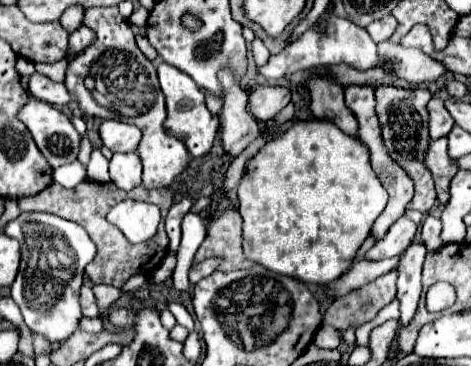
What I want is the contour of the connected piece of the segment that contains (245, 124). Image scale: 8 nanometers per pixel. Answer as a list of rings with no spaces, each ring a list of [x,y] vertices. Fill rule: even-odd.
[[[224,68],[220,70],[220,82],[224,86],[224,108],[220,112],[220,128],[224,150],[230,156],[240,154],[250,142],[260,136],[258,122],[250,116],[248,110],[248,92],[238,84],[234,74]]]

